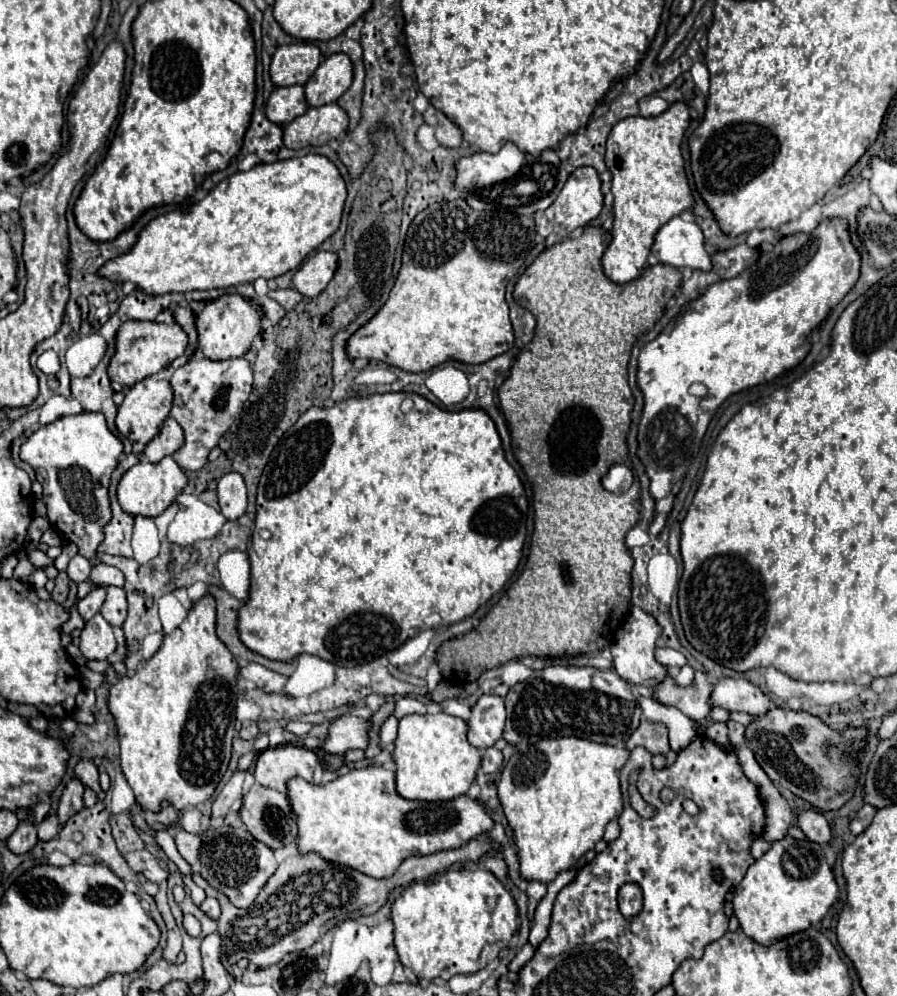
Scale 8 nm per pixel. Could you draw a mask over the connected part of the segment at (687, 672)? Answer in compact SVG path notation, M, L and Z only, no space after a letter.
M684 666L684 668L680 668L680 670L674 674L676 686L686 688L686 686L692 684L692 680L694 680L694 670L692 670L692 666Z

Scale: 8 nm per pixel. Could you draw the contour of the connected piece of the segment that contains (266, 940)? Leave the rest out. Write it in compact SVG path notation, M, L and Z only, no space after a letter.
M486 834L480 840L478 838L470 840L468 844L456 850L444 850L430 856L406 858L402 866L396 870L396 874L384 880L370 878L342 864L326 862L322 856L314 852L286 858L278 866L278 870L270 876L270 880L264 884L264 888L260 890L258 898L254 900L250 908L236 908L224 896L220 896L222 914L218 918L218 934L222 938L222 950L220 950L222 966L232 978L236 978L234 968L238 960L242 958L248 958L250 964L254 964L256 968L270 968L282 960L282 954L302 952L310 948L314 942L318 942L330 928L338 926L342 920L374 914L386 904L394 888L406 888L406 884L428 880L430 876L448 870L456 862L470 860L478 864L480 858L484 858L492 850L494 850L494 842Z

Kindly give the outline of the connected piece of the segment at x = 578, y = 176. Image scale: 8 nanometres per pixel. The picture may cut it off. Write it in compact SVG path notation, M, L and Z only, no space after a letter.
M584 166L584 168L576 168L566 186L562 188L562 192L558 194L556 202L548 208L548 210L542 210L542 212L536 212L534 214L534 220L536 220L536 232L540 236L550 236L552 232L556 234L570 234L572 230L578 230L578 228L584 228L588 226L594 218L598 218L598 214L602 212L602 206L604 206L604 194L602 194L602 182L600 182L600 176L594 168L590 166Z

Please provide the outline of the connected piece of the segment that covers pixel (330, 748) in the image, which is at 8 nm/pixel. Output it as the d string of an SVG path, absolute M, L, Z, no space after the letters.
M342 716L328 726L328 734L324 736L320 748L328 754L344 754L352 748L368 746L368 722L356 716Z

